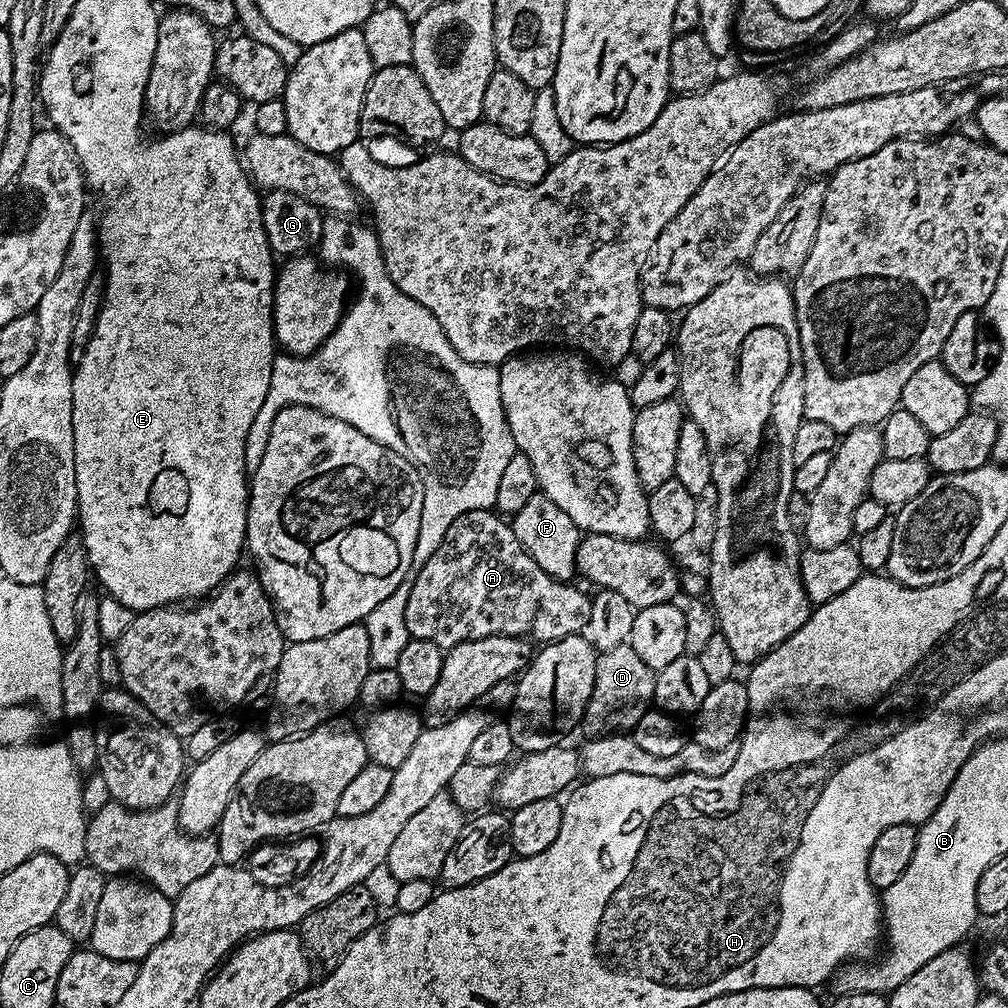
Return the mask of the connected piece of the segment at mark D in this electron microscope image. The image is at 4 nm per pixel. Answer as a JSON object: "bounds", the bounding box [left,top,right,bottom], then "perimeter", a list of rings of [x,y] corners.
{"bounds":[583,643,656,738],"perimeter":[[[631,643],[619,644],[614,650],[601,652],[596,657],[596,677],[594,690],[584,707],[583,728],[588,730],[587,735],[599,738],[611,733],[624,720],[624,715],[635,704],[643,700],[651,701],[656,690],[656,672],[650,667],[639,652],[632,649]]]}

